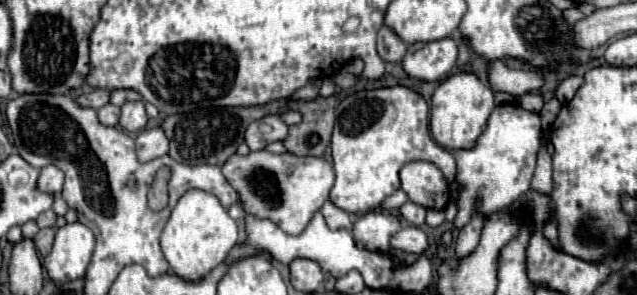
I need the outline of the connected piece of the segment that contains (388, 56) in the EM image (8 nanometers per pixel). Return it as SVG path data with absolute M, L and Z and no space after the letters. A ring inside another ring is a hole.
M382 25L380 33L378 33L378 55L384 61L400 63L404 53L406 53L406 43L392 29L384 29L384 25Z

